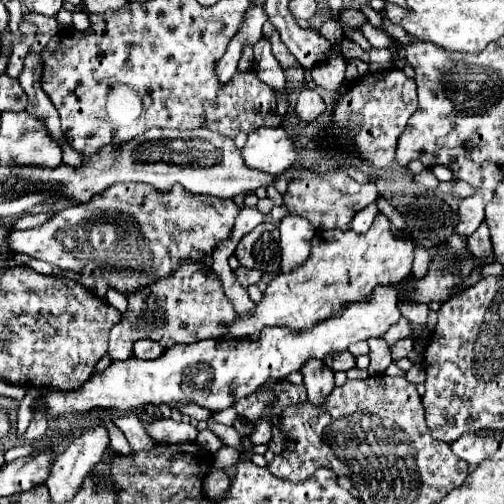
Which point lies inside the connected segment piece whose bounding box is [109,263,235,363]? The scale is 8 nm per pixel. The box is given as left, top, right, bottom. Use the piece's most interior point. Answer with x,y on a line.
186,307

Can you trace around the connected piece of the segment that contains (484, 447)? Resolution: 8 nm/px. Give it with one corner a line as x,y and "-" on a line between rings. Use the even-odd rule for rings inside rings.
483,431
481,435
463,435
457,443
451,445
453,453
463,459
467,465
477,467
481,461
489,459
499,447
497,437
491,431

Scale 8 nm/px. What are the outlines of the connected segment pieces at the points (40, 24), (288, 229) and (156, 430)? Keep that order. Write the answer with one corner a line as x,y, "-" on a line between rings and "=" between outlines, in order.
36,13
23,14
23,19
34,23
38,30
36,32
35,43
31,47
31,51
41,53
41,47
45,47
45,43
59,33
59,25
57,25
57,17
46,17
=
287,215
281,221
279,229
281,229
281,249
283,249
281,271
289,271
309,257
315,227
303,217
=
161,419
161,421
153,421
149,425
145,425
145,429
149,431
149,435
161,443
193,443
197,437
197,429
191,423
183,423
183,421
171,421
171,419

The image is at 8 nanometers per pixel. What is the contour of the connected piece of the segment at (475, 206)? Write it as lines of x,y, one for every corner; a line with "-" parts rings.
477,191
473,197
461,199
459,203
459,223
455,231
463,237
469,237
485,219
485,205
491,201
493,193

